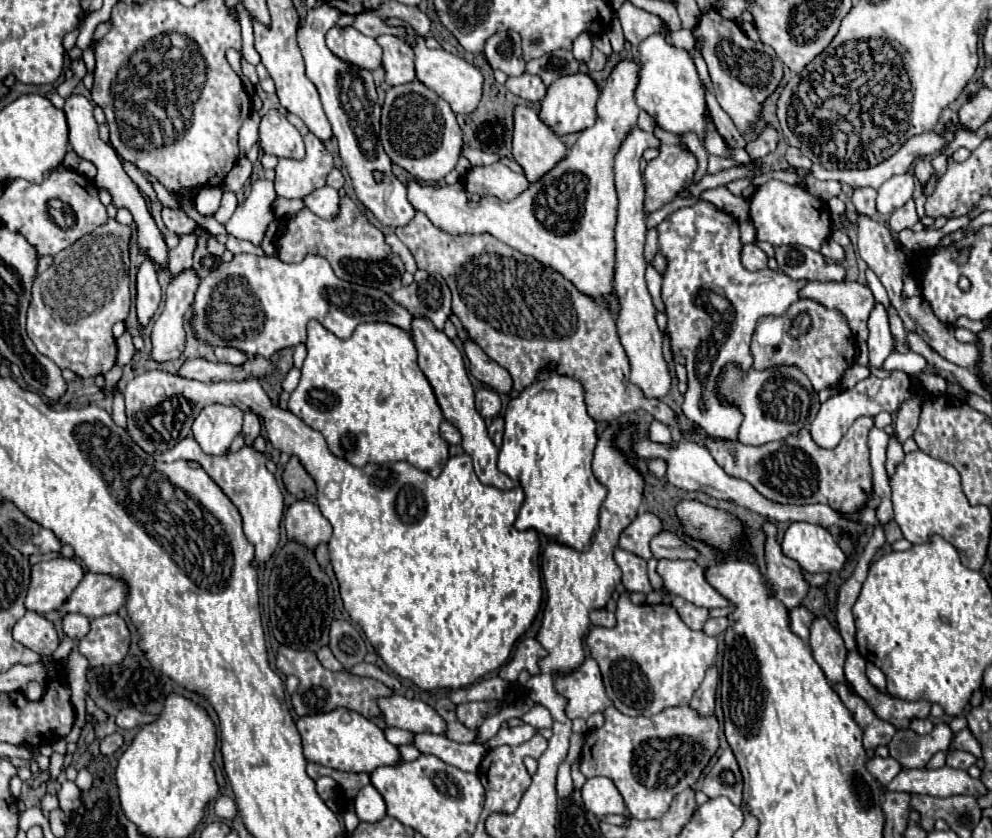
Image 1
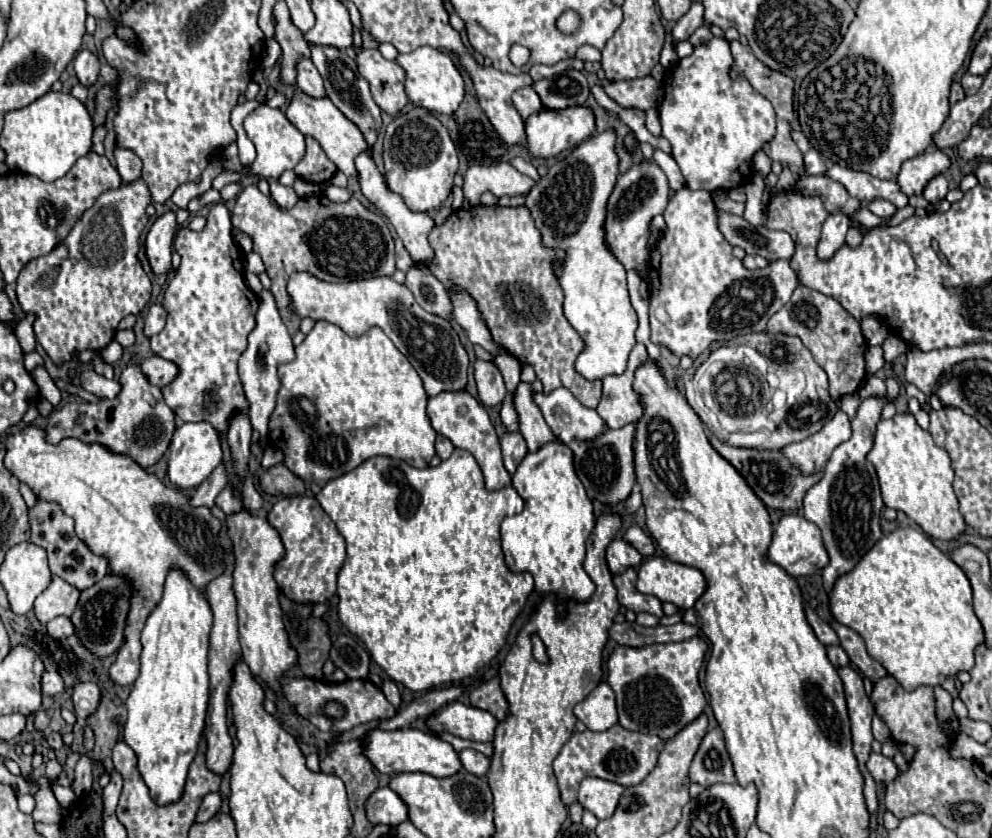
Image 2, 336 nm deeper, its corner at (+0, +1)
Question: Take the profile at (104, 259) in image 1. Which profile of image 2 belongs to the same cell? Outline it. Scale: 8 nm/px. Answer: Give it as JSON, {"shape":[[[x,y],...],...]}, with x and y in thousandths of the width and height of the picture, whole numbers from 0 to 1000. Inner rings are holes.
{"shape":[[[144,212],[130,220],[124,217],[118,227],[108,227],[96,239],[96,243],[78,263],[61,294],[55,294],[47,305],[33,308],[33,313],[23,317],[17,332],[17,356],[23,372],[37,375],[33,387],[35,403],[55,434],[70,432],[74,418],[104,418],[116,403],[120,384],[128,375],[140,375],[150,360],[152,334],[138,308],[140,282],[148,267],[146,248],[150,243],[152,232]]]}

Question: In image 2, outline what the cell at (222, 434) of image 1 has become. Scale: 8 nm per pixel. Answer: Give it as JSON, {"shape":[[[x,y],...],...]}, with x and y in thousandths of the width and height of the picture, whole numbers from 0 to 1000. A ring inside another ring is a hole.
{"shape":[[[189,504],[176,513],[176,530],[170,532],[170,558],[168,570],[180,585],[199,582],[211,566],[225,551],[223,527],[217,511],[211,504]]]}

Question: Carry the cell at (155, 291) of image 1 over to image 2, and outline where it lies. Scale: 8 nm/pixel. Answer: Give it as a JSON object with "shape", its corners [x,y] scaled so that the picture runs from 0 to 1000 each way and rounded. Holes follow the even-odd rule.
{"shape":[[[166,253],[156,263],[156,267],[148,279],[146,298],[156,327],[166,327],[172,320],[172,296],[174,296],[176,272],[178,272],[176,253]]]}

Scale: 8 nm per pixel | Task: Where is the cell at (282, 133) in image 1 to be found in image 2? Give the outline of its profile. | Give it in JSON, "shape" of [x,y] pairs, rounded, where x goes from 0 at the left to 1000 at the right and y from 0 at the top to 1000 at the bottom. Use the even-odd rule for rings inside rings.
{"shape":[[[265,124],[265,126],[261,126],[259,131],[255,131],[255,134],[253,134],[253,136],[251,136],[251,138],[247,141],[247,155],[249,155],[249,162],[251,162],[251,167],[253,167],[253,169],[255,169],[255,172],[259,174],[259,189],[257,189],[257,193],[255,193],[255,196],[251,198],[251,203],[248,208],[234,205],[229,202],[226,202],[225,205],[221,208],[219,212],[217,212],[218,216],[215,217],[214,224],[223,227],[227,221],[240,217],[244,211],[248,210],[249,208],[259,208],[259,210],[265,210],[265,212],[281,212],[281,210],[283,210],[283,208],[285,208],[287,203],[295,203],[295,200],[299,198],[299,193],[301,193],[301,191],[303,191],[303,189],[307,186],[307,165],[305,165],[305,160],[303,160],[303,158],[301,158],[301,155],[299,155],[299,153],[297,153],[297,150],[295,150],[295,148],[293,148],[291,143],[289,143],[289,138],[287,138],[287,134],[285,134],[285,131],[281,131],[281,129],[271,129],[269,124]]]}

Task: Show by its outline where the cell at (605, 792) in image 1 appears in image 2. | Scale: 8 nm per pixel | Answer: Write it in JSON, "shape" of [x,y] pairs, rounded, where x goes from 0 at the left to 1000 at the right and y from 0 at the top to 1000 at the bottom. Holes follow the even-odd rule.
{"shape":[[[590,928],[584,938],[584,959],[590,967],[598,969],[604,979],[610,979],[618,974],[626,945],[626,936],[606,928]]]}

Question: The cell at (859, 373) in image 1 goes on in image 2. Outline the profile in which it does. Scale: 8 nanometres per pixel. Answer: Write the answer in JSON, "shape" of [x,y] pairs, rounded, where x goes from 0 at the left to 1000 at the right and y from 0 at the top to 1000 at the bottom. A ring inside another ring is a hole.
{"shape":[[[894,401],[892,408],[890,408],[890,418],[892,418],[892,430],[898,432],[906,422],[912,422],[914,420],[914,411],[906,401]]]}

